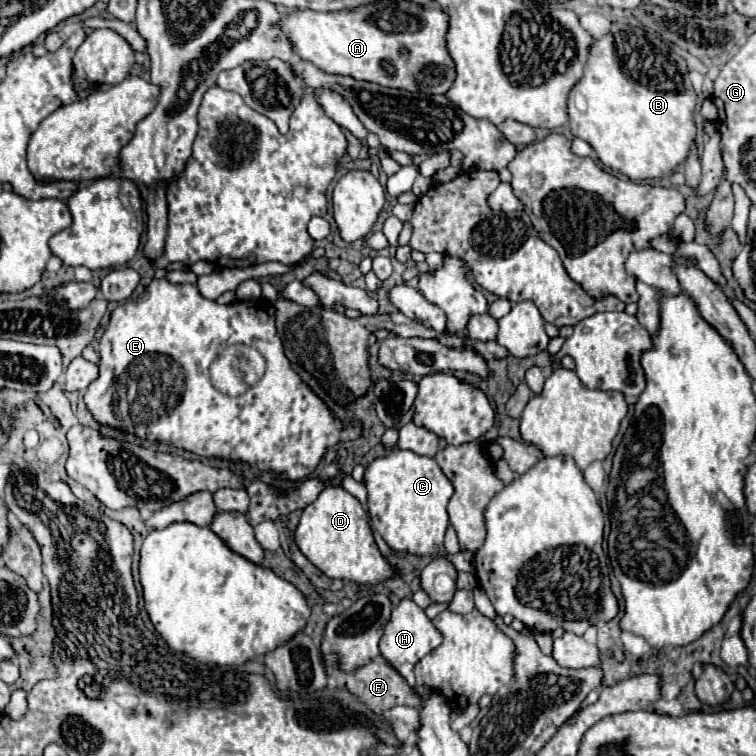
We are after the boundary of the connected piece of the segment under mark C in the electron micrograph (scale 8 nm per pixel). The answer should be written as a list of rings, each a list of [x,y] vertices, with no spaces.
[[[394,449],[384,457],[376,457],[364,469],[364,485],[368,491],[368,515],[372,519],[372,527],[394,551],[408,551],[410,555],[444,553],[442,543],[448,527],[446,505],[454,487],[434,459]]]

